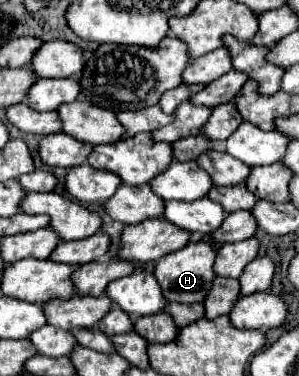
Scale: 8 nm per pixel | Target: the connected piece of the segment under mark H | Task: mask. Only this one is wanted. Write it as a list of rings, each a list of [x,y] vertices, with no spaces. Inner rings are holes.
[[[191,242],[185,248],[163,256],[155,266],[155,276],[163,288],[165,298],[169,302],[179,302],[179,304],[203,302],[215,280],[213,262],[215,262],[215,246],[209,242]]]

